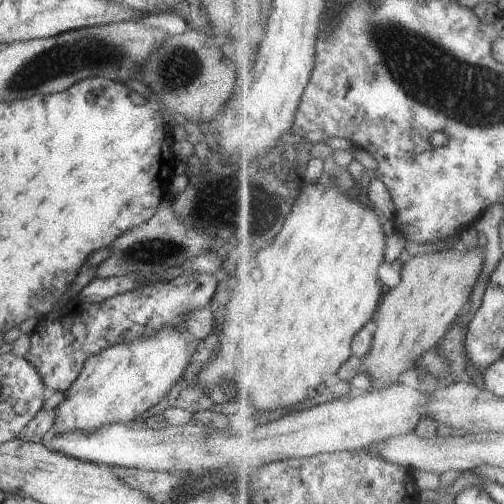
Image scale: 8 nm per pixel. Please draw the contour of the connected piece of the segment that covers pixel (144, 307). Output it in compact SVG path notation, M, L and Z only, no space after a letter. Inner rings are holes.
M184 271L171 282L146 285L117 295L100 304L85 304L72 297L68 302L39 318L30 336L30 350L23 357L36 366L46 387L51 392L67 392L82 371L90 354L100 353L106 347L132 341L139 335L153 333L164 324L179 325L183 314L190 309L218 306L223 293L218 276Z

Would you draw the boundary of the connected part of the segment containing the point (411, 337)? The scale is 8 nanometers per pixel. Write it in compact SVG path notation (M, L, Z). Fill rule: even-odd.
M462 245L441 252L417 256L412 256L408 250L404 252L399 260L404 282L386 294L379 312L379 330L375 337L375 346L368 359L365 360L364 369L371 373L376 387L400 383L398 378L402 376L402 372L411 368L416 369L418 362L426 352L432 351L444 342L446 336L451 332L450 326L455 324L456 319L464 313L466 304L470 302L470 294L484 272L485 253L486 250L482 246L468 249Z

